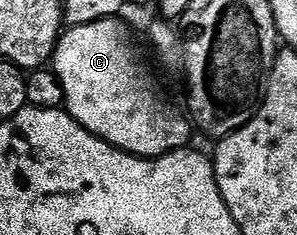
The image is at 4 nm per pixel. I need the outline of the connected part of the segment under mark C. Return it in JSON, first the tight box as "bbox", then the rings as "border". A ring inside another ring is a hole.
{"bbox":[52,18,192,159],"border":[[[121,18],[101,19],[88,25],[63,30],[58,46],[54,49],[52,70],[60,85],[64,85],[66,102],[64,110],[76,120],[88,133],[97,139],[111,143],[116,149],[137,155],[139,159],[158,159],[170,151],[180,151],[190,139],[192,123],[166,100],[164,92],[158,88],[148,64],[142,60],[138,47],[134,44],[134,35],[122,24]]]}

